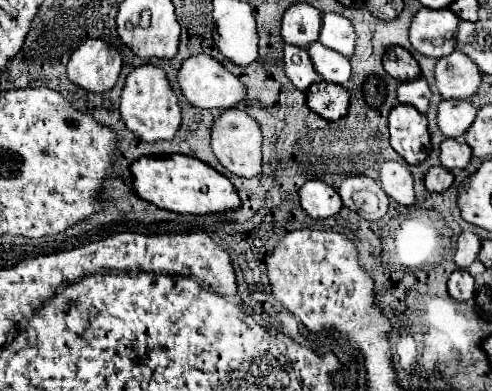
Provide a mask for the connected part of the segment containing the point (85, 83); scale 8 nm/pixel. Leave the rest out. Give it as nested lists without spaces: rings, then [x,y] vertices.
[[[92,38],[72,52],[66,64],[66,74],[78,88],[98,94],[116,84],[120,68],[122,56],[118,50],[100,38]]]

